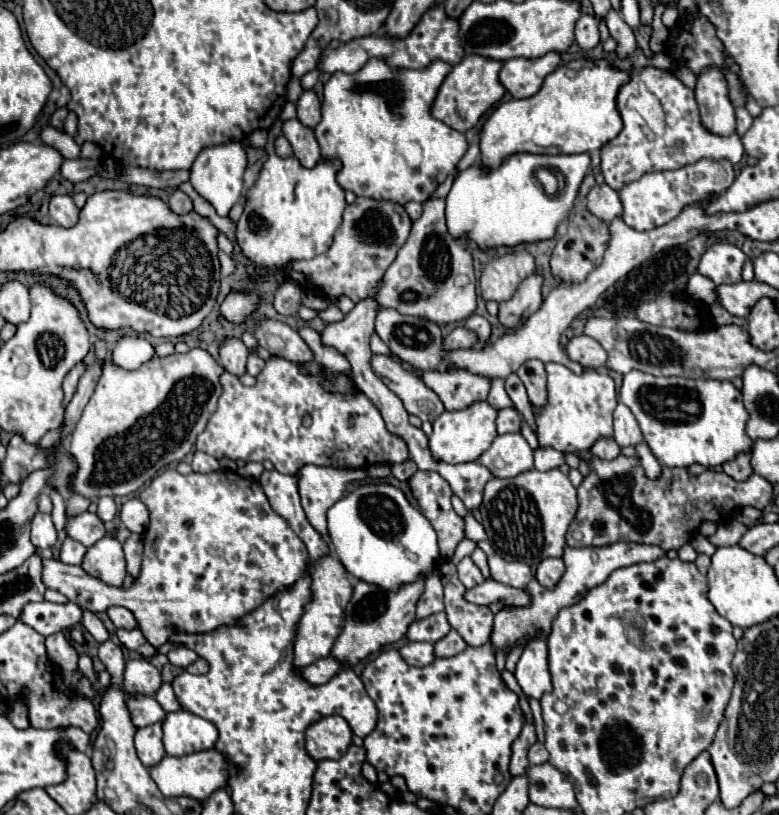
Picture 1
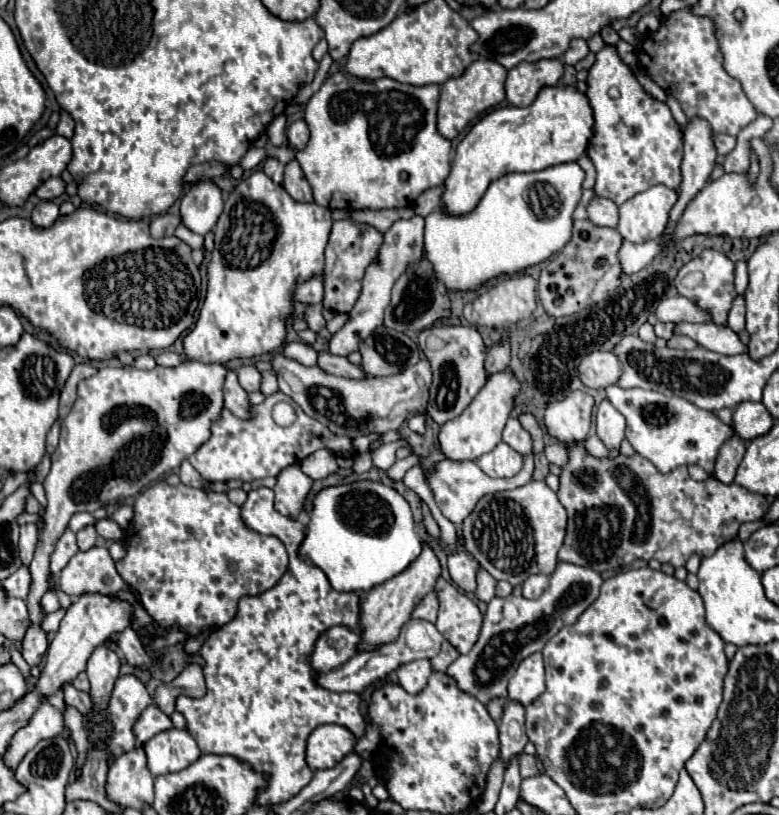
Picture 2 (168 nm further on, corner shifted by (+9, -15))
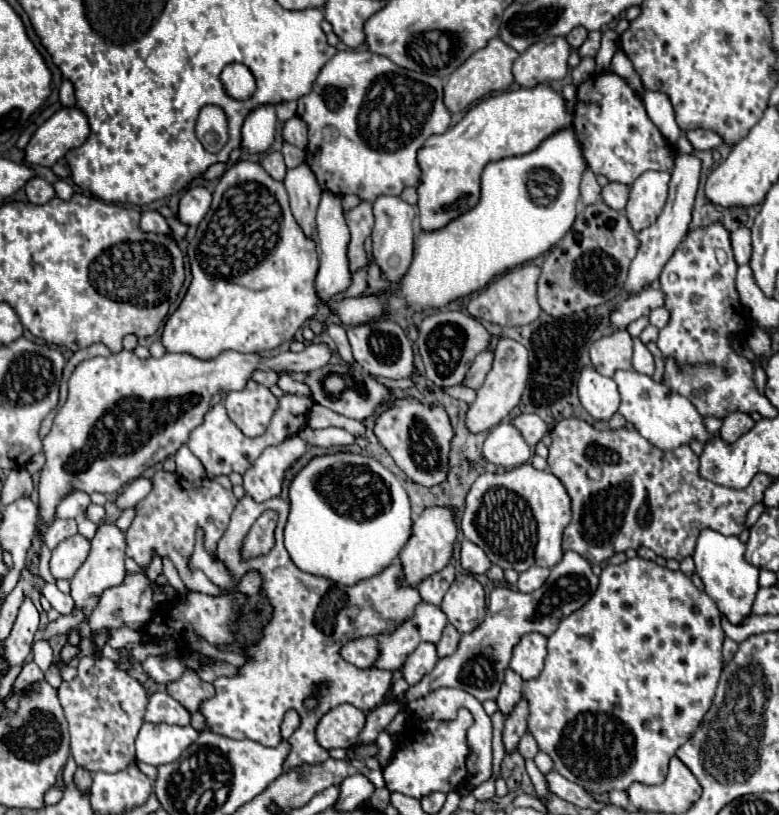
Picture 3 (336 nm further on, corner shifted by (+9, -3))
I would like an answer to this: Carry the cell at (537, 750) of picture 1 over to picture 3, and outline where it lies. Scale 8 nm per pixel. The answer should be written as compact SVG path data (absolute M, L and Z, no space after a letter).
M526 733L526 735L520 739L518 753L520 753L524 759L534 759L534 755L538 753L538 745L536 745L536 741L534 741L534 737L532 737L530 733Z

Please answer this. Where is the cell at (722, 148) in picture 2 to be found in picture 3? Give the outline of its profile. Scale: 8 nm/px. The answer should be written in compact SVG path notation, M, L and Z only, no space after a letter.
M694 129L694 131L688 131L686 137L690 139L692 147L698 149L698 151L718 149L724 143L722 135L718 135L716 131L710 131L710 129Z

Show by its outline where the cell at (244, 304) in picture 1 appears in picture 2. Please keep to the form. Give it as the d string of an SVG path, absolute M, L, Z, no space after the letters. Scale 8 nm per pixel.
M254 171L250 173L246 179L242 179L234 191L230 193L230 197L224 201L224 211L216 223L214 231L214 251L208 263L208 291L206 291L206 299L204 305L200 309L200 317L196 319L194 329L188 331L188 335L184 337L184 353L182 357L186 361L200 361L200 363L226 363L232 359L252 359L258 355L266 355L276 351L284 341L286 341L286 321L292 317L294 313L294 289L298 283L304 283L308 279L312 279L314 275L322 273L324 267L324 247L328 243L328 235L332 229L332 217L330 217L330 209L318 205L318 203L296 203L282 185L276 185L268 175L264 175L264 171Z

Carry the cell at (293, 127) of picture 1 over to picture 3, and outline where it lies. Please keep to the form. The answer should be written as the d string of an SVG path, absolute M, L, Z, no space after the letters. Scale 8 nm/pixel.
M302 163L294 169L288 169L284 177L284 185L288 189L290 207L296 221L300 223L300 227L308 237L314 237L316 209L322 195L322 189L316 183L316 175L310 171L310 167L306 167L306 163Z

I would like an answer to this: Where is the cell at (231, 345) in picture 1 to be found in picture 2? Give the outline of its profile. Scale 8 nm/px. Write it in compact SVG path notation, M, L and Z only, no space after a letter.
M230 371L226 375L226 385L224 385L224 401L226 401L226 409L230 413L234 413L240 419L250 419L250 399L248 393L240 387L238 377L234 371Z

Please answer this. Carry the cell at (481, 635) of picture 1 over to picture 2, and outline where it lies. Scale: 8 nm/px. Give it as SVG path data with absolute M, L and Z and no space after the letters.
M442 577L436 583L438 599L440 599L440 611L436 627L438 631L460 651L468 653L482 627L482 613L476 607L476 603L466 597L458 587L444 581Z

